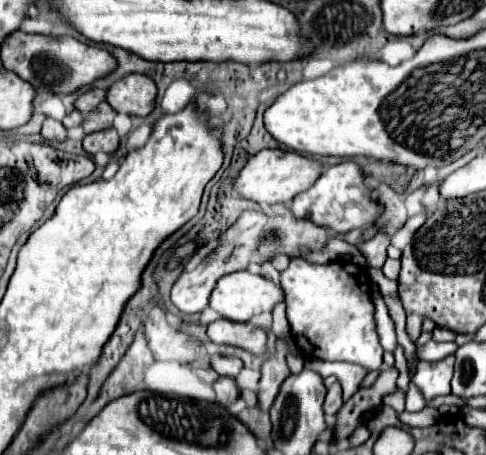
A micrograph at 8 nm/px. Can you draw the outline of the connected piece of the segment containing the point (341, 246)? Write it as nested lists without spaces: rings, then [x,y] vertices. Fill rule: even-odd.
[[[340,238],[330,240],[330,242],[322,248],[322,252],[318,252],[318,254],[310,252],[308,262],[326,264],[326,262],[336,260],[336,256],[338,256],[338,254],[340,254],[340,256],[342,256],[342,254],[346,254],[346,256],[350,256],[350,258],[352,258],[352,262],[354,262],[354,264],[358,264],[358,266],[366,266],[366,258],[360,254],[360,250],[358,250],[354,244],[348,244],[346,240],[340,240]]]

